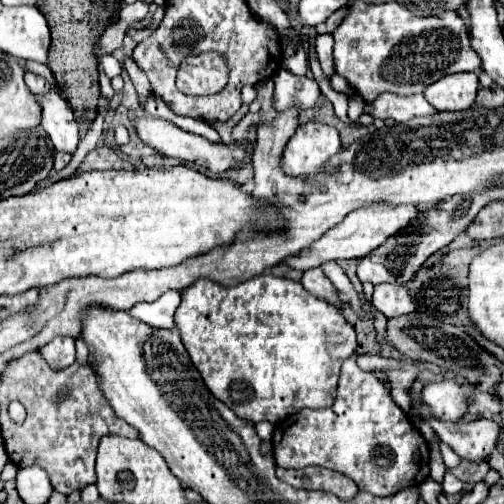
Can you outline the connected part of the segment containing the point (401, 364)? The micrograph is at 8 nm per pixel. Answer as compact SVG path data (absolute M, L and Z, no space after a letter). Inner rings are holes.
M363 354L357 356L359 368L365 370L381 370L389 376L391 380L391 396L394 402L408 414L411 409L410 397L407 390L417 378L419 368L411 364L411 360L393 360L393 358L383 358L383 356L371 356Z

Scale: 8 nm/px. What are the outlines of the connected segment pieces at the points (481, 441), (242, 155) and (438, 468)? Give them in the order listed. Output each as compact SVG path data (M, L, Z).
M421 396L411 398L413 404L417 404L417 410L421 418L425 418L441 442L449 444L455 454L459 454L465 460L483 462L485 456L489 456L495 448L497 436L501 432L499 424L493 420L475 420L475 422L439 422L433 420L429 406L423 402Z
M127 112L127 116L135 118L135 126L137 126L137 132L141 136L141 140L145 144L149 144L151 148L155 148L159 154L163 156L171 156L171 158L177 158L177 160L183 160L183 162L191 162L191 164L197 164L201 168L207 168L211 170L213 174L223 174L231 168L239 168L243 164L249 164L251 162L251 154L253 154L253 148L247 146L247 144L215 144L215 142L209 142L207 138L203 136L197 136L197 134L191 134L191 132L185 132L181 128L177 128L175 124L167 122L167 120L161 120L161 118L151 118L151 116L137 116L135 112Z
M439 442L437 444L429 444L429 450L431 450L431 462L429 462L429 468L431 468L431 478L435 482L443 482L443 474L445 474L445 464L443 464L443 456L439 452Z

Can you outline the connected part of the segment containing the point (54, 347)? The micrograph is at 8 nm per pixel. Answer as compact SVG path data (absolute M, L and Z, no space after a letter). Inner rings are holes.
M57 336L41 348L41 356L53 370L63 370L75 362L75 340L67 336Z

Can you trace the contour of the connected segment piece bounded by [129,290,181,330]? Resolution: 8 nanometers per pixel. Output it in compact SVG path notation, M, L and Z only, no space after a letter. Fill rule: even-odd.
M167 292L163 294L157 302L153 304L137 304L129 310L129 314L153 328L167 328L167 330L173 330L175 328L175 322L173 322L173 316L175 316L175 310L179 306L179 300L181 300L181 294L179 292Z

